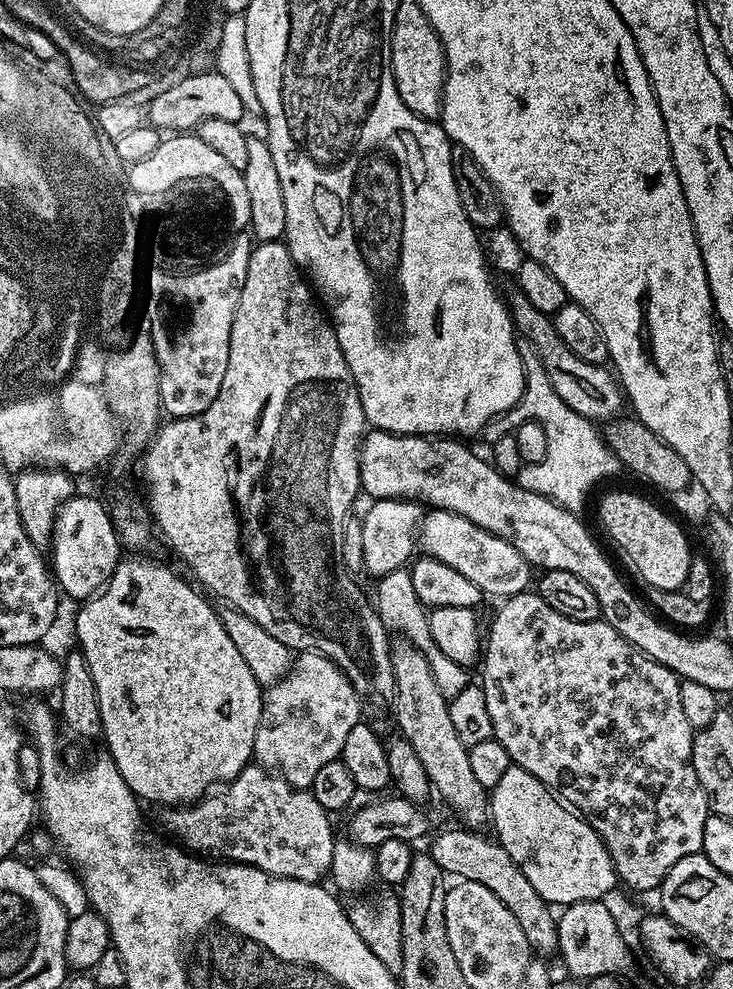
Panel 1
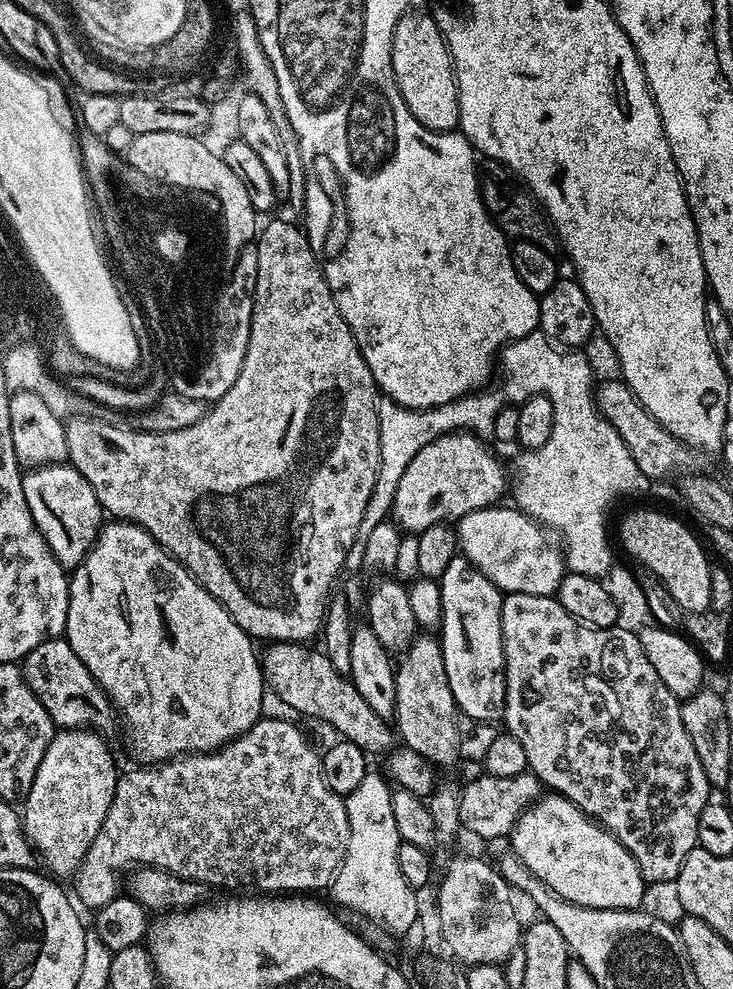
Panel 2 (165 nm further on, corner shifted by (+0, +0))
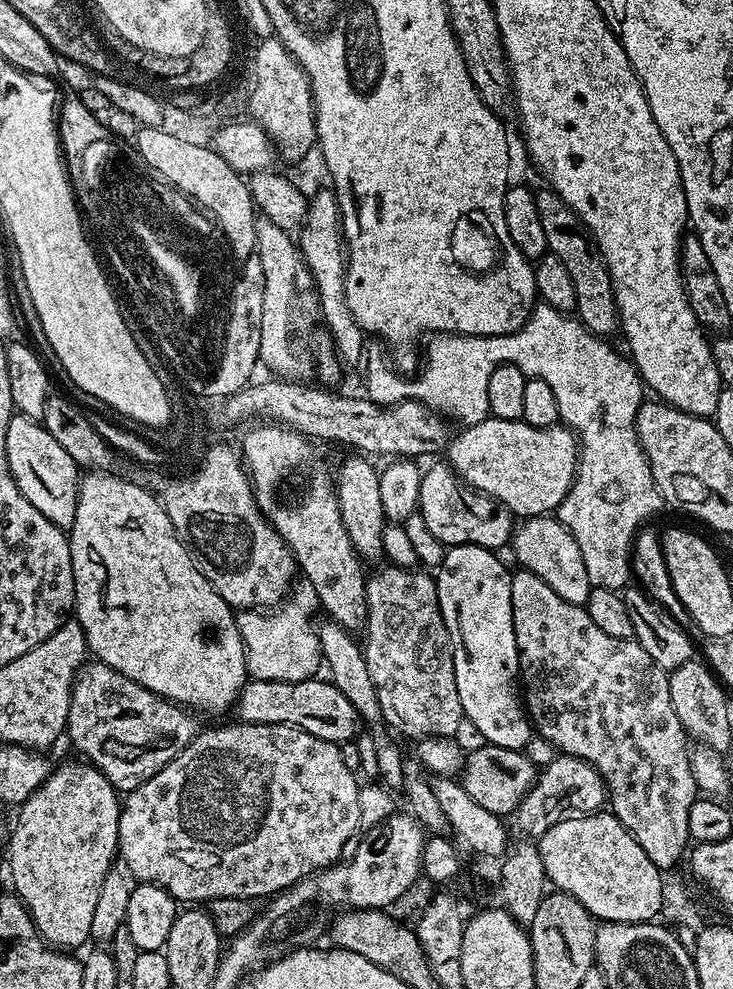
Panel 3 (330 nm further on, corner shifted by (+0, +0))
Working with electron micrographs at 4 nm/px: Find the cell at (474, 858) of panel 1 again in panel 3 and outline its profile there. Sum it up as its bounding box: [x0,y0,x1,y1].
[318,619,406,789]

